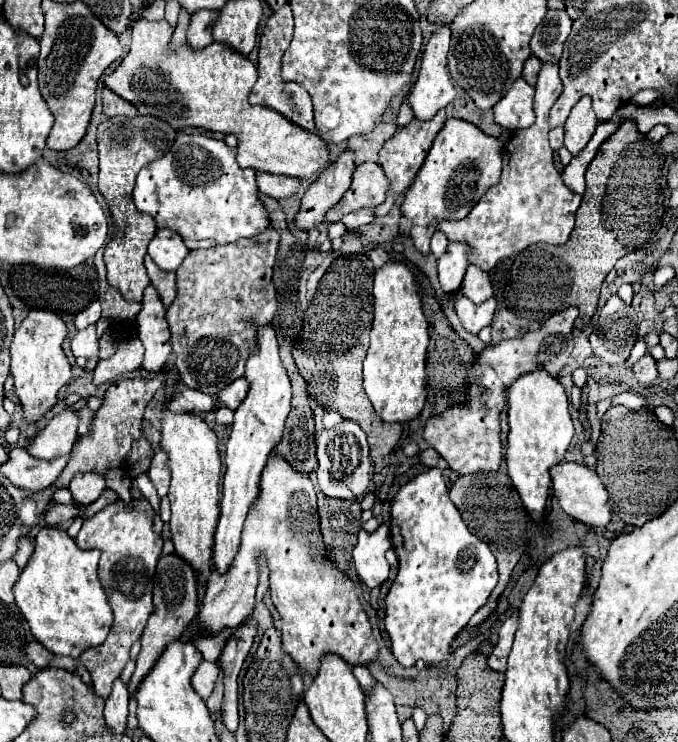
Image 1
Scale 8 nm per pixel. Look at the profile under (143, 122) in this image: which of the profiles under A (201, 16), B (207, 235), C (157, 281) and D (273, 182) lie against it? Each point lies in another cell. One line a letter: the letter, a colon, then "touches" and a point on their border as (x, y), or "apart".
A: apart
B: touches (135, 180)
C: touches (146, 270)
D: apart

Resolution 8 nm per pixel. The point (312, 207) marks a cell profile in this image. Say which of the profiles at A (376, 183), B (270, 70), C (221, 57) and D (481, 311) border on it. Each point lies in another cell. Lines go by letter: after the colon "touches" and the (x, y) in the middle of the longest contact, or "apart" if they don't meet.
A: touches (341, 196)
B: apart
C: touches (325, 167)
D: apart

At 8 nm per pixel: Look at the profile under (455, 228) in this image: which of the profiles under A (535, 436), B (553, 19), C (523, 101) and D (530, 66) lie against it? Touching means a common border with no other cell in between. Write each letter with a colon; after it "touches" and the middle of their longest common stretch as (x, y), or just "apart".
A: apart
B: touches (550, 62)
C: touches (534, 112)
D: touches (537, 74)

